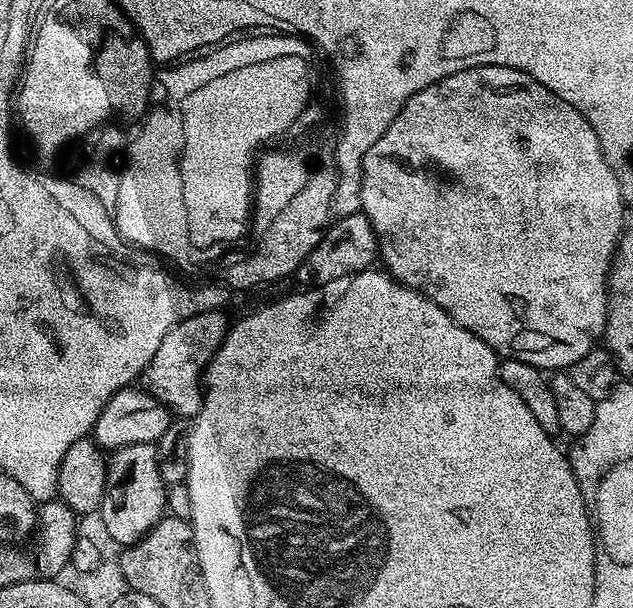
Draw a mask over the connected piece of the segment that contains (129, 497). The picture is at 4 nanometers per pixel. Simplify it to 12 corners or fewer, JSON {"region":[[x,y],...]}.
{"region":[[154,444],[113,449],[100,509],[119,546],[167,515]]}

